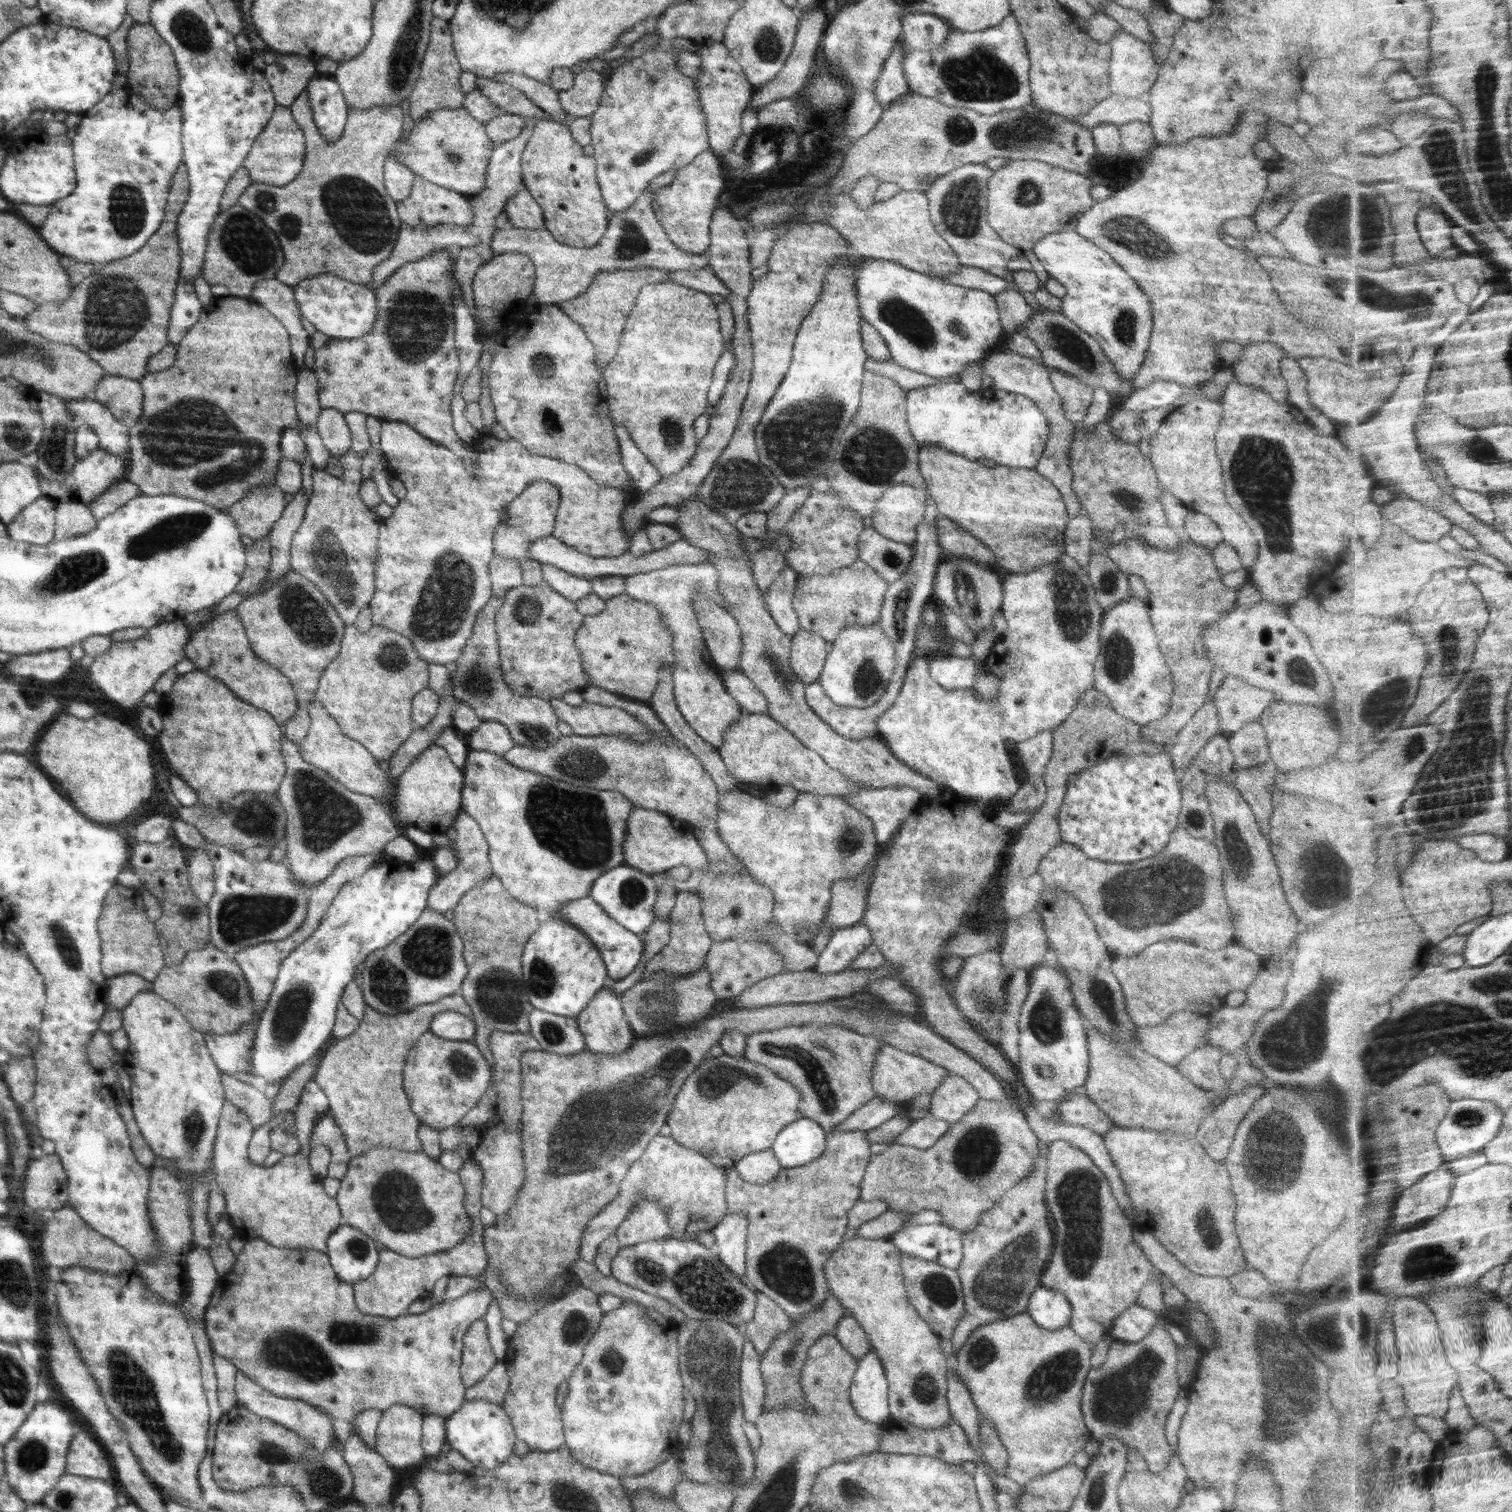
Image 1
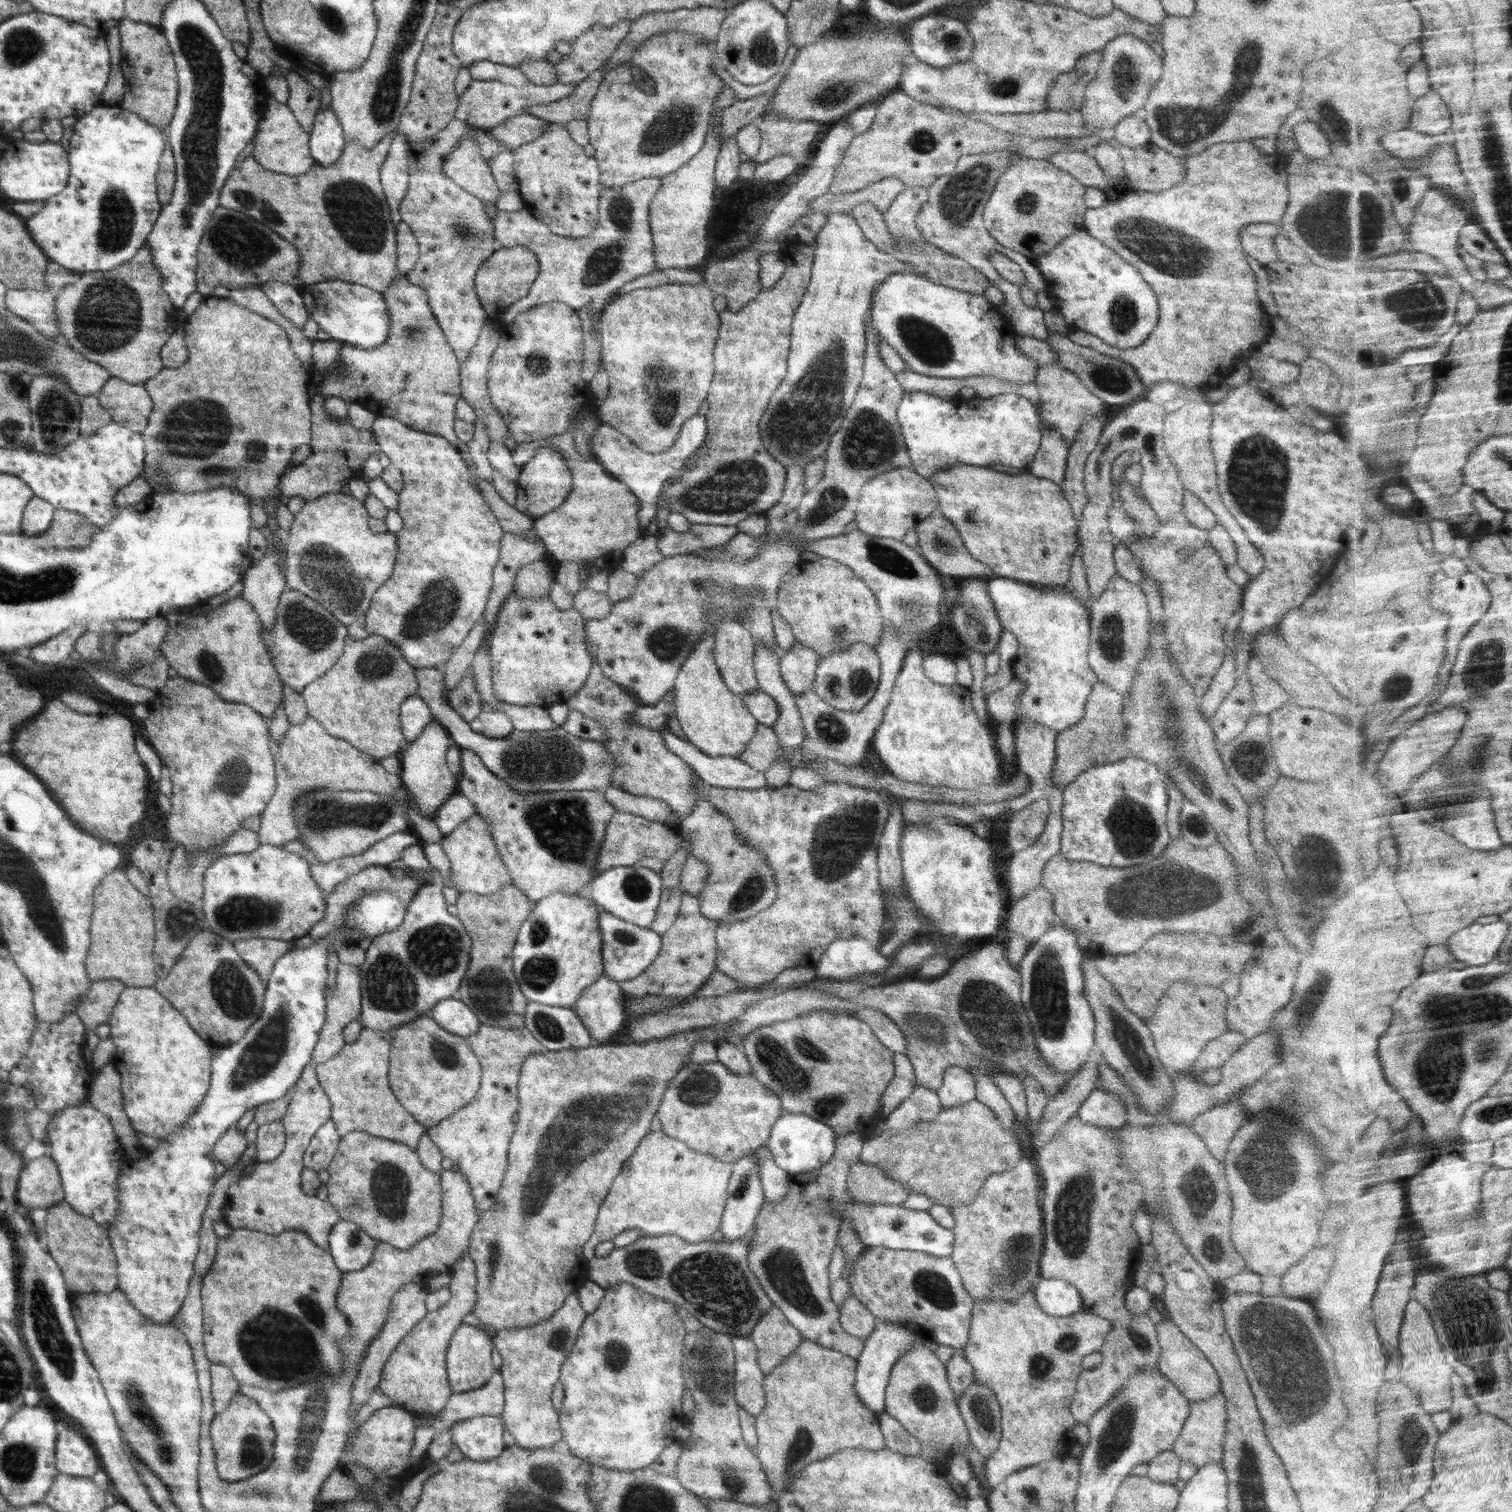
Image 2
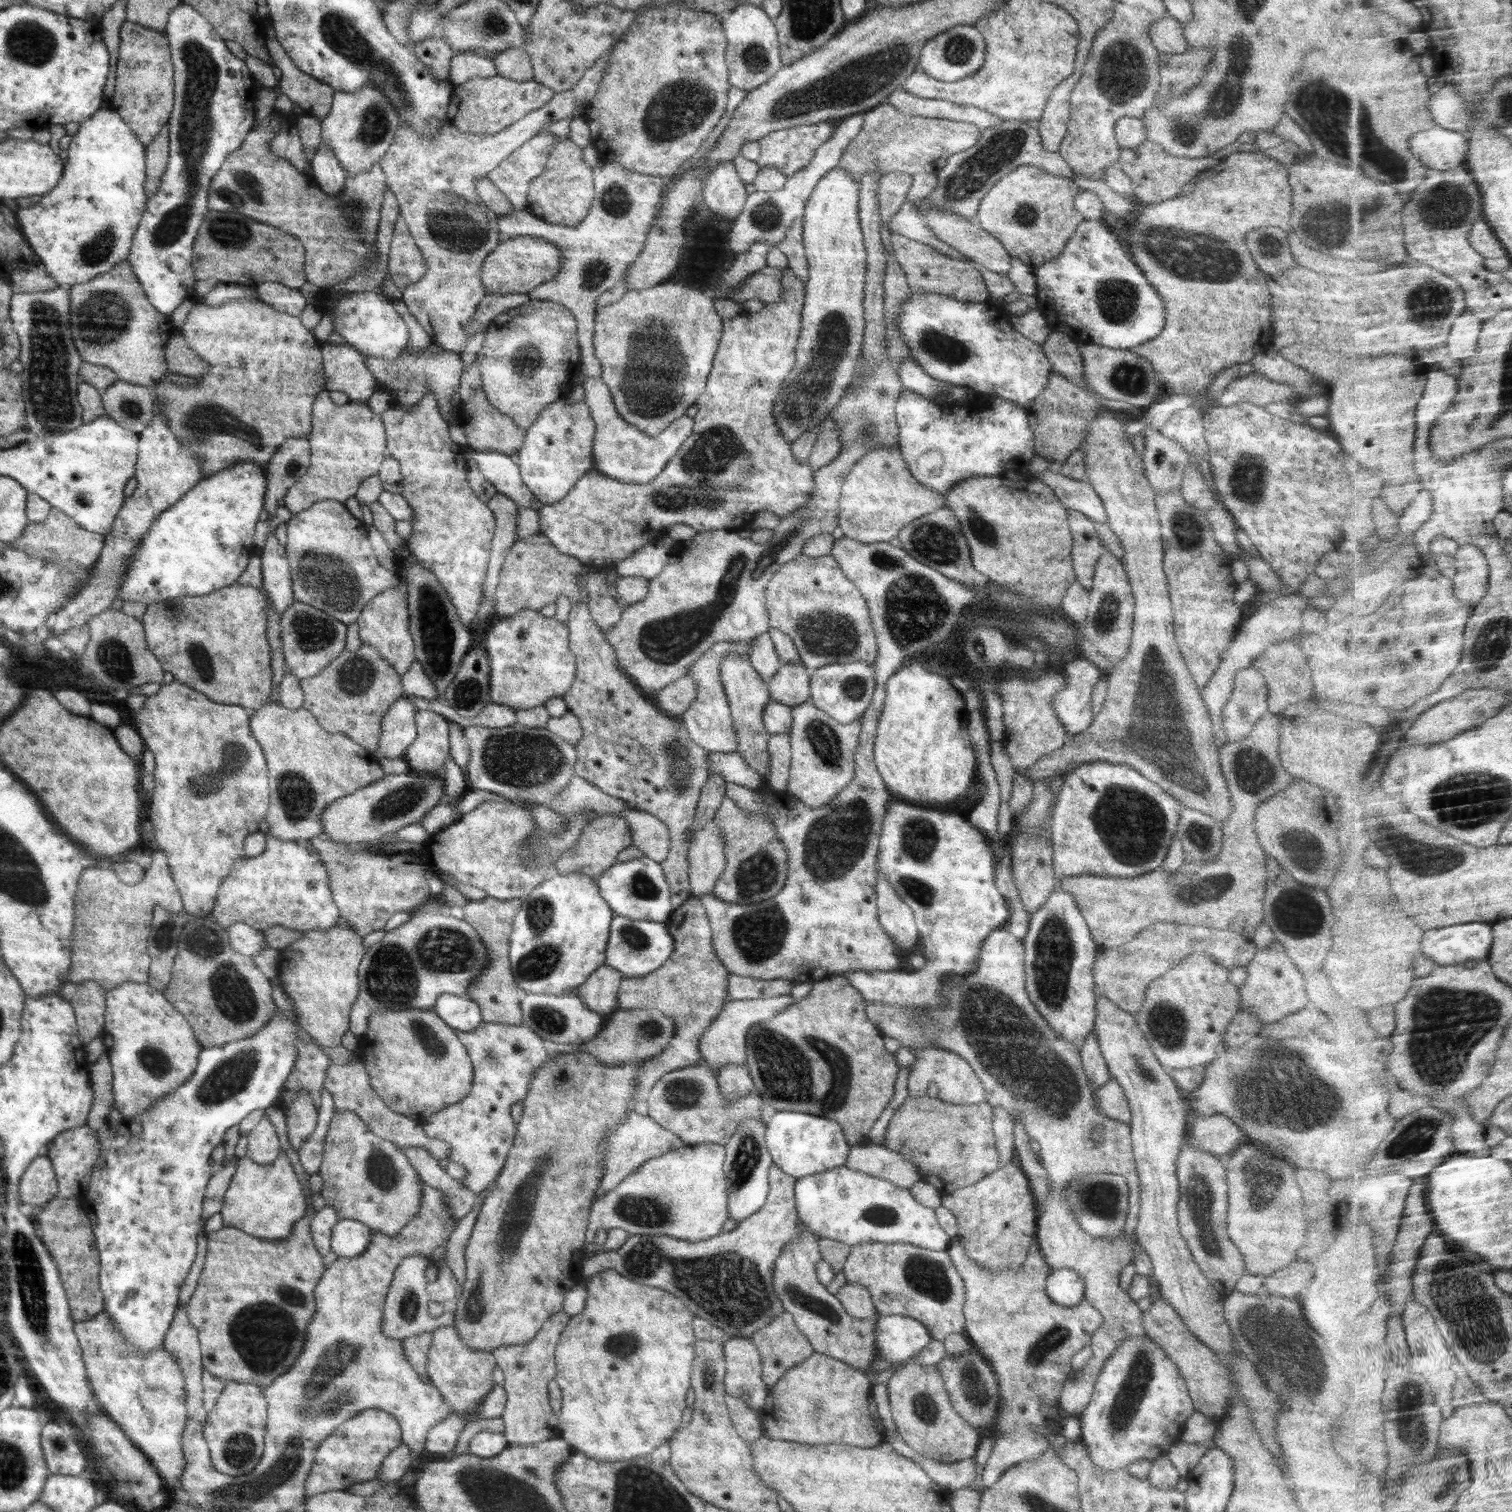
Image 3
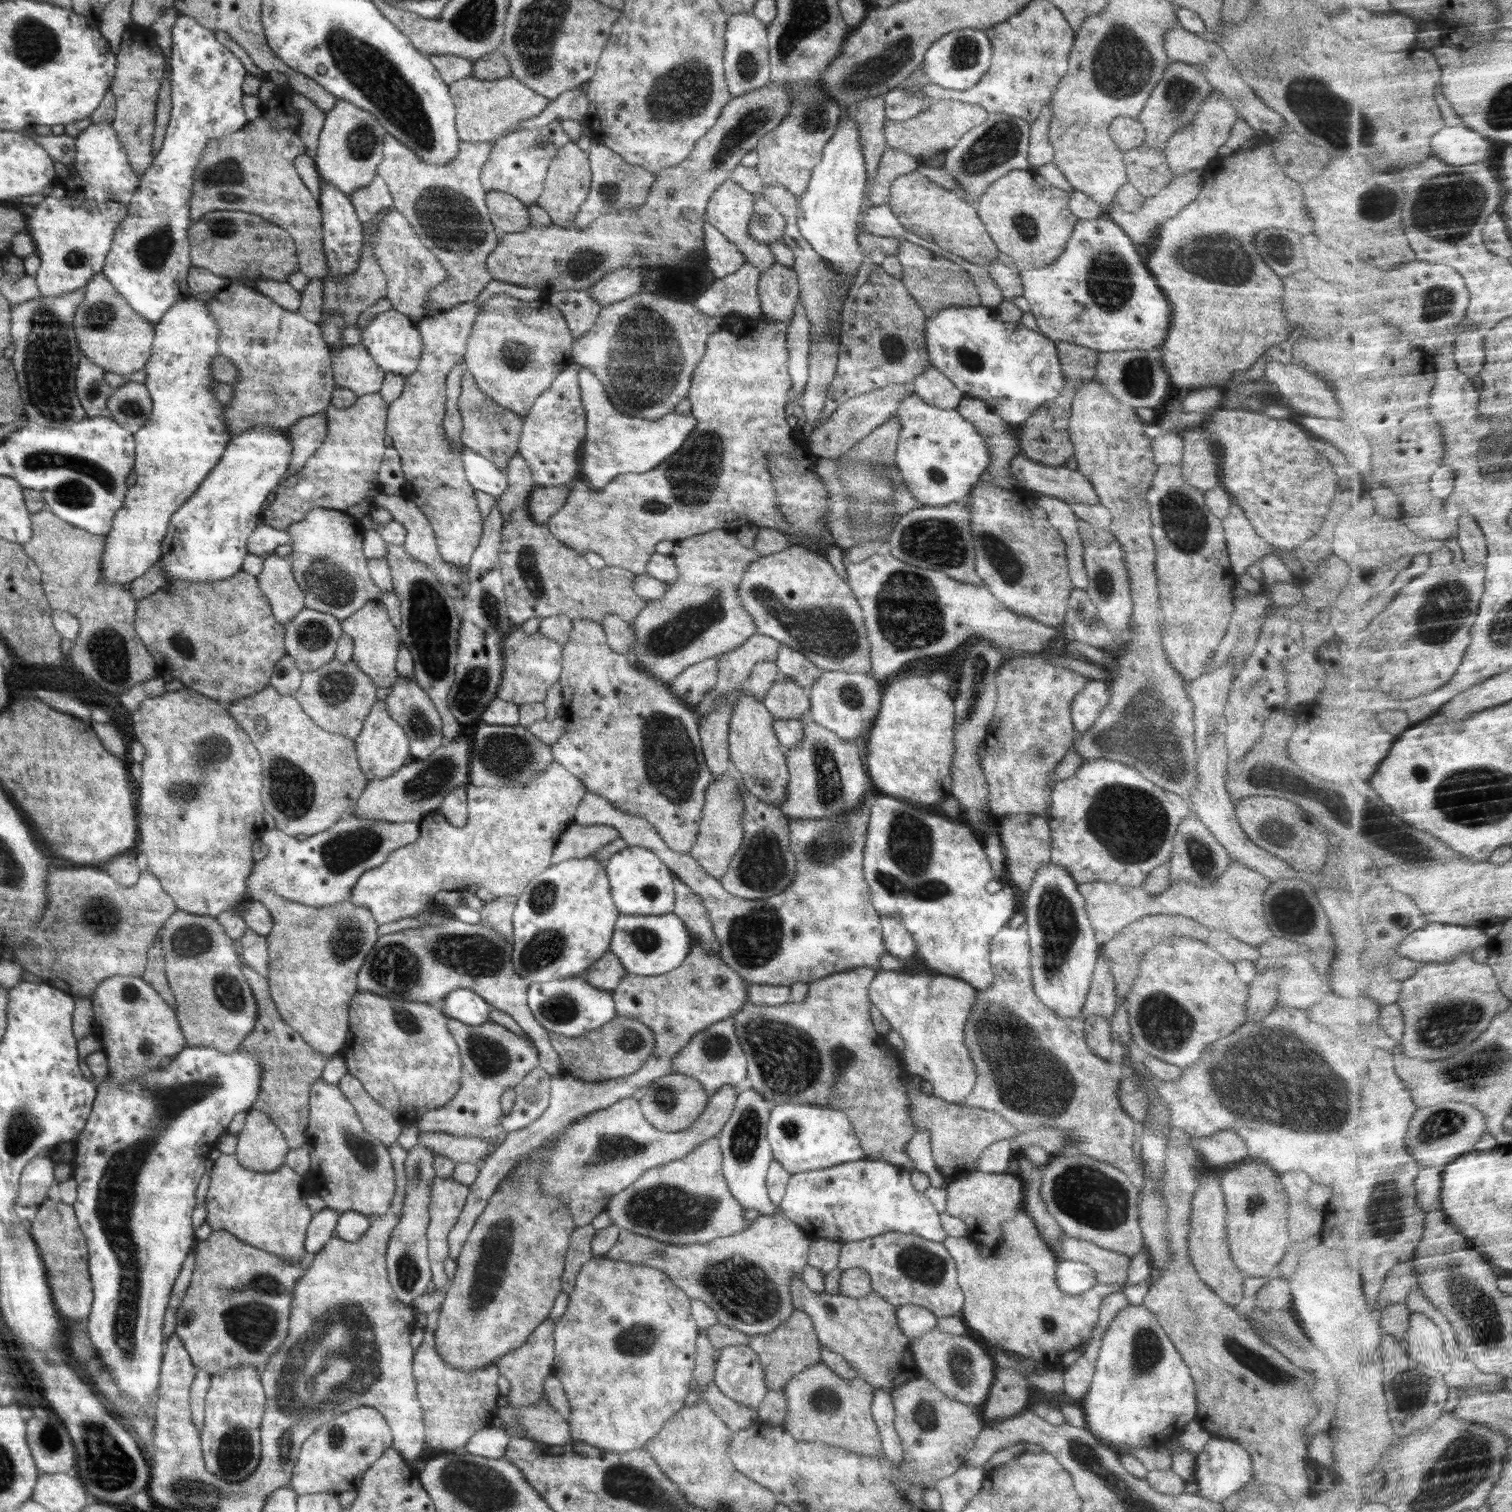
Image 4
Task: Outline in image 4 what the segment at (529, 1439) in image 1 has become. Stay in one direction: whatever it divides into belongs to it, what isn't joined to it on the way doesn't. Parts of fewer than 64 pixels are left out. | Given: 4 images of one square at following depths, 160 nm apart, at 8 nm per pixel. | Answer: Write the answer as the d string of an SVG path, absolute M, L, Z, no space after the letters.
M552 1321L542 1322L528 1337L526 1343L508 1351L497 1360L499 1374L510 1383L510 1391L506 1395L511 1406L533 1406L544 1397L544 1380L551 1375L552 1364L555 1359L554 1328Z

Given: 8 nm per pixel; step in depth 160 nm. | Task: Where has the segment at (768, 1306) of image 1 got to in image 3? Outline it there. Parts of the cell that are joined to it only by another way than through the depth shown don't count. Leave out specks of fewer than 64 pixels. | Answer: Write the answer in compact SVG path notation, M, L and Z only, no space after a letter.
M782 1312L780 1316L776 1316L768 1327L760 1328L754 1332L750 1338L752 1344L756 1346L761 1356L762 1364L762 1381L766 1386L771 1387L778 1383L778 1380L788 1371L788 1368L794 1368L807 1359L813 1352L812 1346L800 1329L796 1327L794 1318L790 1313Z

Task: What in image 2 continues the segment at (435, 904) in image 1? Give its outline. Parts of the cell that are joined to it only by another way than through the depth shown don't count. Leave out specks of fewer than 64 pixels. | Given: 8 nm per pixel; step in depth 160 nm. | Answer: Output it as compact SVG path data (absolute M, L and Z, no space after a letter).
M474 813L467 821L462 822L451 834L443 835L439 842L452 864L451 878L458 890L469 891L480 895L500 892L502 888L514 886L508 868L502 863L494 839L488 831L488 822Z

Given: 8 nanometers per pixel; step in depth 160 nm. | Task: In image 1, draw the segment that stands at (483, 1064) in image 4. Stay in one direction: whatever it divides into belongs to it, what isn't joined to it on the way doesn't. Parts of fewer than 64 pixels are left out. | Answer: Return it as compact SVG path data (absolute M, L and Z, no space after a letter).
M494 1031L489 1043L495 1060L489 1089L458 1124L440 1130L439 1139L443 1151L456 1151L460 1142L470 1146L471 1156L477 1158L483 1170L482 1206L500 1215L511 1209L525 1181L523 1144L518 1129L523 1113L521 1056L524 1051L539 1051L541 1046L531 1033L521 1032Z

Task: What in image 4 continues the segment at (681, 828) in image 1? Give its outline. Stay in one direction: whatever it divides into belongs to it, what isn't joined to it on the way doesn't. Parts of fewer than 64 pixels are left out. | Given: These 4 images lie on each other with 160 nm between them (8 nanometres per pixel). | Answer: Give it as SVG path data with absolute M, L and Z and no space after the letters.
M572 823L560 836L551 859L551 865L566 860L594 857L601 846L612 843L619 838L616 829L608 825L584 826Z

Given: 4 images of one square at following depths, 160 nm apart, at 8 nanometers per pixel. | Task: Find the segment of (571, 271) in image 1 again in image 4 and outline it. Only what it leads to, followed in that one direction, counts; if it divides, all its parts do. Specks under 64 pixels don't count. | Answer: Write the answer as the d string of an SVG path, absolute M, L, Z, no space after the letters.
M595 139L592 140L588 153L592 175L591 187L573 224L578 230L587 228L593 220L605 214L621 214L627 210L639 208L645 203L647 194L655 181L653 172L626 162L617 152Z

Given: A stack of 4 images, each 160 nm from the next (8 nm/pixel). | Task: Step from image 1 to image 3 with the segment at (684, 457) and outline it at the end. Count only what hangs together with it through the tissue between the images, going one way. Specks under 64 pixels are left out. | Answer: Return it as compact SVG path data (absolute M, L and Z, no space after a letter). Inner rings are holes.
M664 281L631 291L619 284L603 292L595 304L592 354L600 364L600 379L608 386L618 415L648 436L658 436L673 421L685 416L687 408L694 405L706 389L722 327L723 319L716 313L710 296L684 283ZM567 395L559 398L540 412L540 415L536 417L536 422L526 429L523 443L518 449L517 465L522 481L542 504L560 502L574 488L576 482L586 474L585 472L593 468L593 440L596 434L594 420L584 401L566 403L566 398Z

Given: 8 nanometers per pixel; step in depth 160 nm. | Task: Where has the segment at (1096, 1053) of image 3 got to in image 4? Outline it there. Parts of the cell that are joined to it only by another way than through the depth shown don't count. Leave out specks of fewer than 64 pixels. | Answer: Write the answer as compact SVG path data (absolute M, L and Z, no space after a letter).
M1090 1015L1084 1021L1085 1041L1088 1048L1100 1058L1120 1062L1122 1050L1112 1036L1111 1022L1100 1015Z

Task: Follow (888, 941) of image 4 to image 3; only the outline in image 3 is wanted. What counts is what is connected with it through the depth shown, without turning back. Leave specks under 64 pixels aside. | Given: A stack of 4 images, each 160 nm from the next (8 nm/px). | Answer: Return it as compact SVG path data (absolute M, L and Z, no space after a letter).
M877 873L876 903L878 918L896 949L910 950L920 938L913 910L894 894L887 878Z

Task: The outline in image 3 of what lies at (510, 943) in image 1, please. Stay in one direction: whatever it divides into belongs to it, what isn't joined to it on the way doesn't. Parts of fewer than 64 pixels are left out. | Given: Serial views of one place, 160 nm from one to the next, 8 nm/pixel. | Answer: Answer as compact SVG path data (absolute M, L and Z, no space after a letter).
M487 897L480 902L470 901L463 906L464 920L474 927L488 953L486 968L469 984L465 995L480 1007L483 1022L522 1025L523 1014L509 964L509 942L513 920L521 904L522 899L497 900Z

